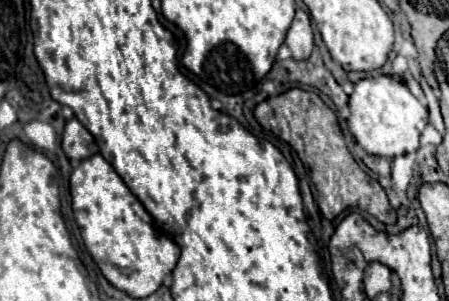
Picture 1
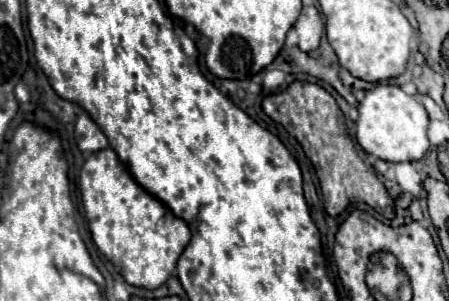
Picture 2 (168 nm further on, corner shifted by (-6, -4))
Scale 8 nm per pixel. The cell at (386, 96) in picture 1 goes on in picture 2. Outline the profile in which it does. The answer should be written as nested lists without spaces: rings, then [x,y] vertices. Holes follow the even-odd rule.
[[[376,85],[358,105],[358,121],[356,121],[356,141],[358,145],[378,159],[384,161],[414,161],[422,159],[422,155],[430,149],[430,141],[426,135],[428,129],[428,113],[420,101],[406,95],[396,85]]]

